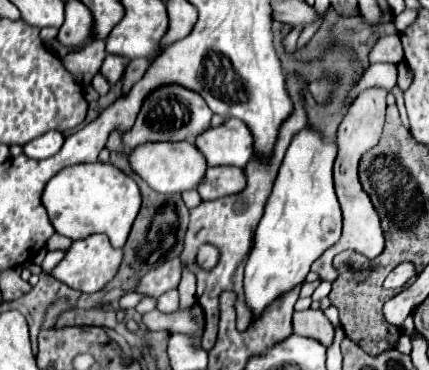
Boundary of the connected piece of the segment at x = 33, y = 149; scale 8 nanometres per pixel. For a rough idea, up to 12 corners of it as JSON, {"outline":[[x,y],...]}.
{"outline":[[48,131],[26,143],[24,155],[46,159],[56,155],[64,135]]}

